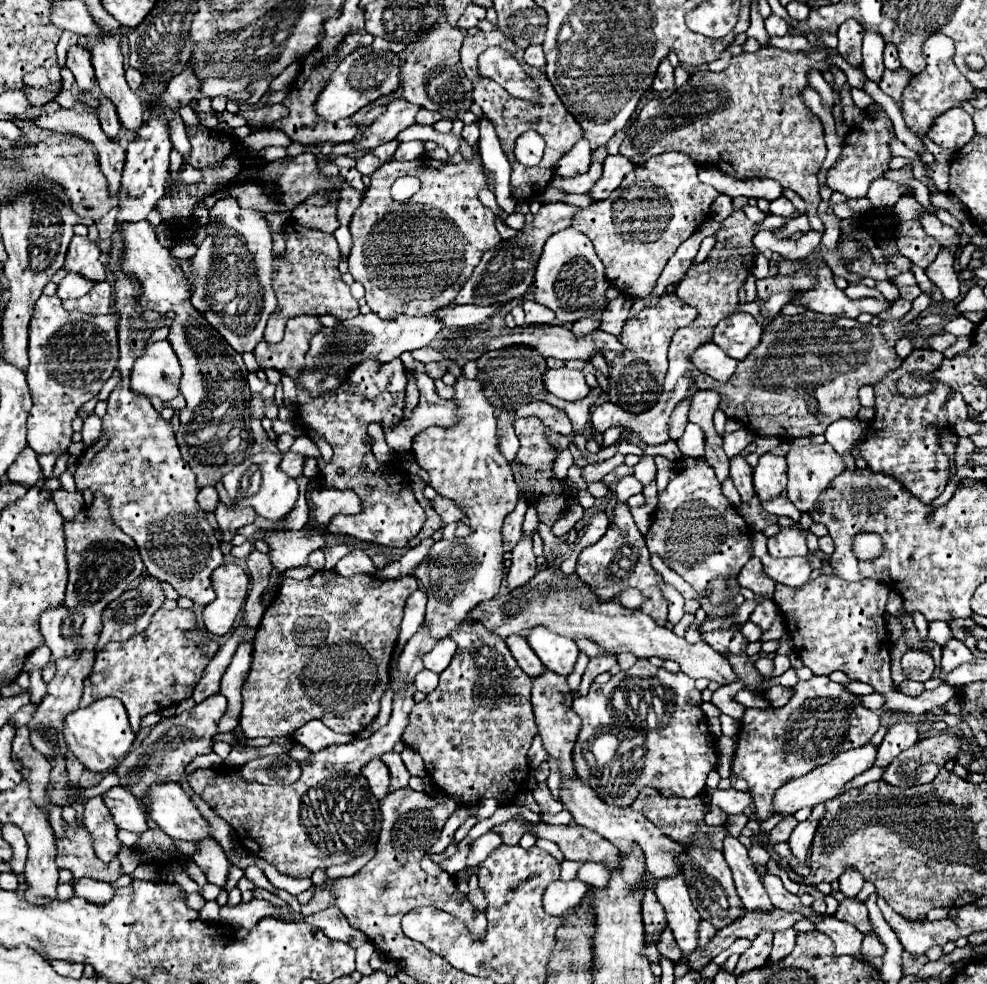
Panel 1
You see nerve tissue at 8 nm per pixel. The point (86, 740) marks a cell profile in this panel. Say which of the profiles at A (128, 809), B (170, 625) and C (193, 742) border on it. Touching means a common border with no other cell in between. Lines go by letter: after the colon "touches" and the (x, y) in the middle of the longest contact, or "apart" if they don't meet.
A: apart
B: touches (123, 706)
C: touches (122, 757)

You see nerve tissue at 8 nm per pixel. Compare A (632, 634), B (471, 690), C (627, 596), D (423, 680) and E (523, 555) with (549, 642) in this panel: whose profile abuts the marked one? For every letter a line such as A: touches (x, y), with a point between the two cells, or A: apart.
A: touches (550, 630)
B: apart
C: apart
D: apart
E: apart

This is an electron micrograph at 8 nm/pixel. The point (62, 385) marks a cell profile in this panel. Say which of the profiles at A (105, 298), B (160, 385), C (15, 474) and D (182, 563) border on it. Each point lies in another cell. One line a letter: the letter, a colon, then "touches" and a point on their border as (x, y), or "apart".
A: touches (82, 312)
B: apart
C: touches (33, 450)
D: touches (117, 338)

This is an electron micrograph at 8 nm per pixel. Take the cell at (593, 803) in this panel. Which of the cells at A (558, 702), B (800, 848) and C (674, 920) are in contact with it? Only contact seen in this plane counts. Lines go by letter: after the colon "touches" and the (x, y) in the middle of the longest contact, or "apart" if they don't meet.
A: touches (568, 776)
B: apart
C: touches (661, 878)

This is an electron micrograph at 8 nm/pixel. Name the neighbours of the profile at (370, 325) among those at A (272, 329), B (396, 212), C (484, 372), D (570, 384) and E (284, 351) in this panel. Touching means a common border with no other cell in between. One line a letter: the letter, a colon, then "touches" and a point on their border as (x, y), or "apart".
A: touches (351, 317)
B: touches (399, 315)
C: apart
D: apart
E: touches (305, 353)

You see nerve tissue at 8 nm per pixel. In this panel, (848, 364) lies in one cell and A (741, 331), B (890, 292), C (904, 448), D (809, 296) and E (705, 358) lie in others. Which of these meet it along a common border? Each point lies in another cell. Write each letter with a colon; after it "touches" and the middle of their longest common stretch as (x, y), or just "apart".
A: touches (754, 346)
B: apart
C: touches (887, 373)
D: touches (831, 315)
E: touches (714, 378)

